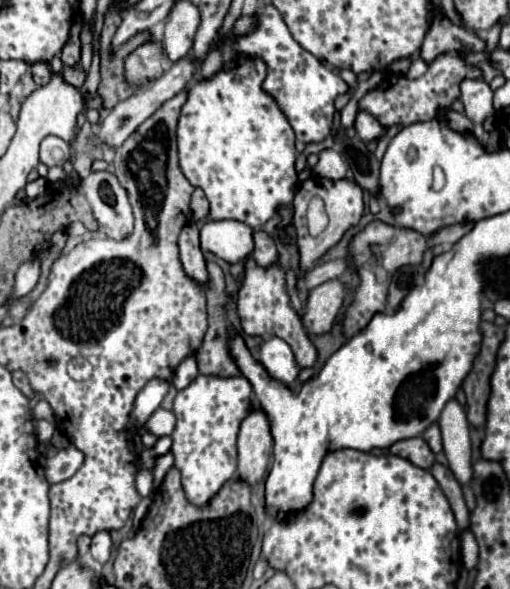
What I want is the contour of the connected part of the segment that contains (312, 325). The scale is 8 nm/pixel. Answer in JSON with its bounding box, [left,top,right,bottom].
[301,279,345,335]

